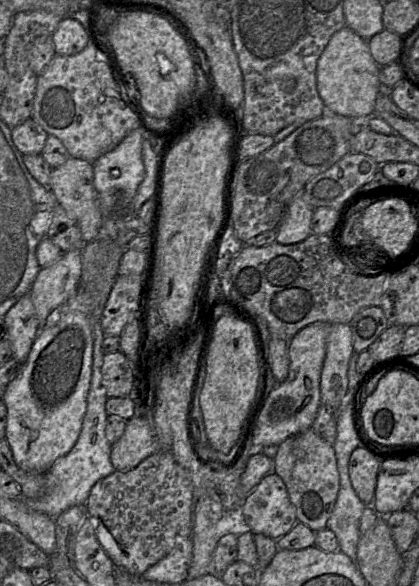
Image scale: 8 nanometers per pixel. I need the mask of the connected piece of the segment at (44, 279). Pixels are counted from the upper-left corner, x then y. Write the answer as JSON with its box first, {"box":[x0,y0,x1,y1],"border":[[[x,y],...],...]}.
{"box":[29,250,82,328],"border":[[[82,250],[64,252],[57,262],[40,269],[29,293],[41,328],[53,310],[77,294],[82,274],[81,253]]]}

